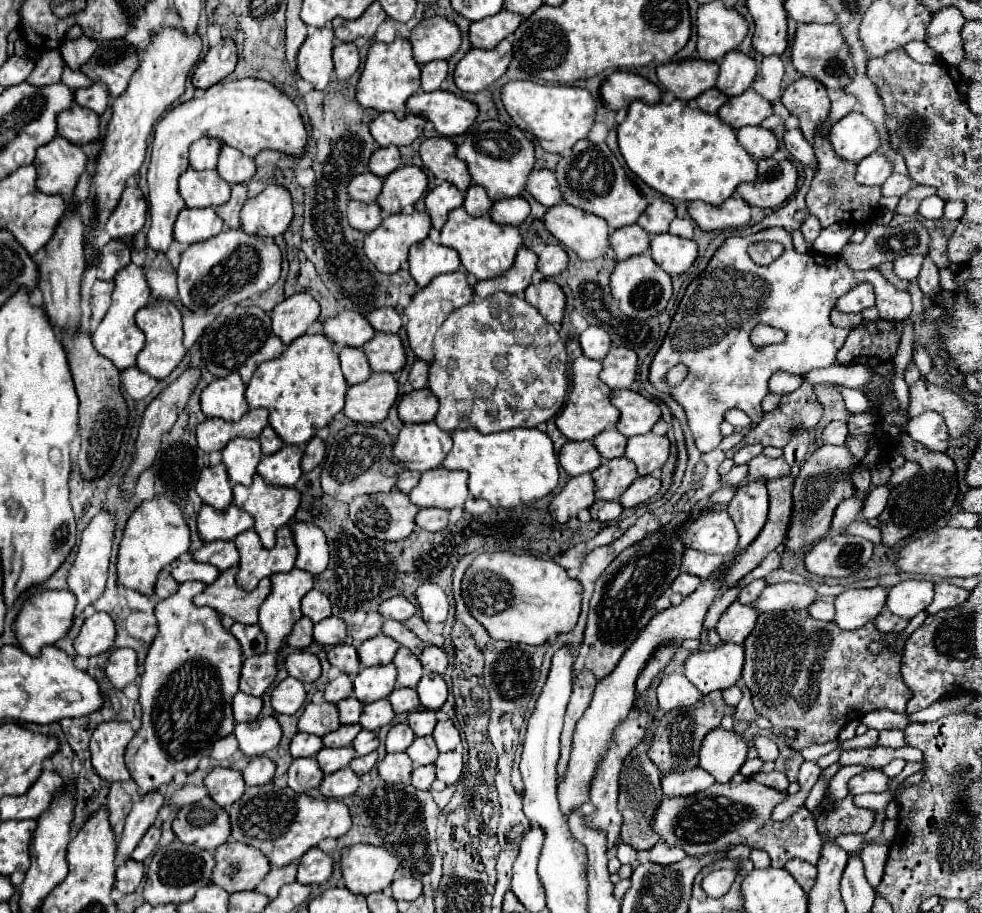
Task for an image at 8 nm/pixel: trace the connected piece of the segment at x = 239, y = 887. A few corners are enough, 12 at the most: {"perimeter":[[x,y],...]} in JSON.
{"perimeter":[[220,845],[212,883],[228,893],[254,891],[270,871],[256,847]]}

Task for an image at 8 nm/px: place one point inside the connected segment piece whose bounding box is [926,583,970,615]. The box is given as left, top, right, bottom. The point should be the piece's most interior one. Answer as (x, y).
(947, 596)

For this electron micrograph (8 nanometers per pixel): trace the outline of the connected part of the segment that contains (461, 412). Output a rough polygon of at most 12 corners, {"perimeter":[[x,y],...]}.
{"perimeter":[[522,295],[456,309],[428,387],[448,433],[556,417],[566,345]]}

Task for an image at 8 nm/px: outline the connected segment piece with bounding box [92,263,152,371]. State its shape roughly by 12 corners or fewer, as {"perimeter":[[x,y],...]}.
{"perimeter":[[144,269],[114,277],[112,305],[92,341],[120,371],[136,365],[144,333],[134,323],[150,305]]}

